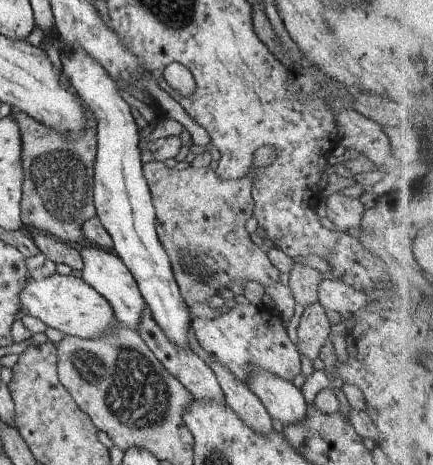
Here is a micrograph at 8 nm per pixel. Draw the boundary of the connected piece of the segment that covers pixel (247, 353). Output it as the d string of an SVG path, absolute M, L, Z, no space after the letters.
M237 303L235 308L213 320L193 317L193 330L201 348L205 348L213 360L225 364L225 368L243 384L247 383L253 368L273 372L291 381L301 371L299 352L283 328L282 318L272 308Z

